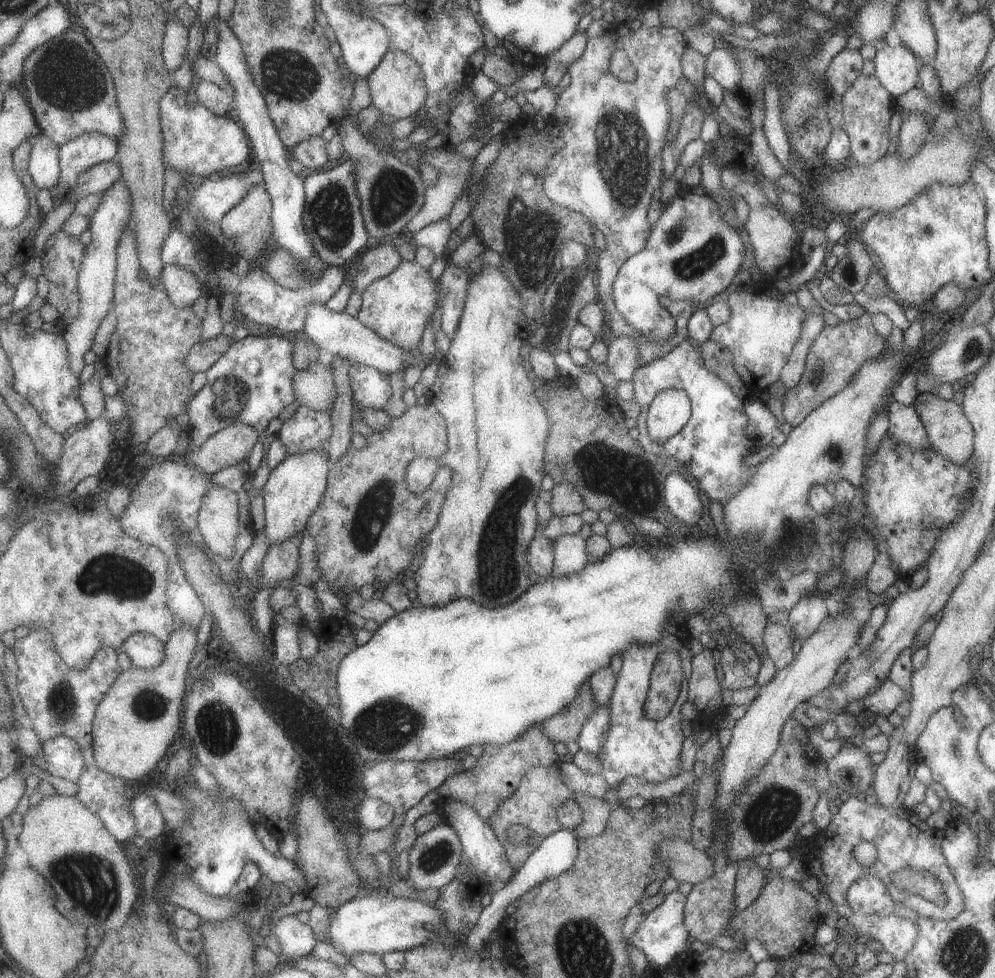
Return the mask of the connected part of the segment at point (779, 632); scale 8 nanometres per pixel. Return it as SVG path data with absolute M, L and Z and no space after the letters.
M767 623L764 628L763 643L766 655L771 658L775 669L785 667L794 658L793 636L788 627L778 623Z

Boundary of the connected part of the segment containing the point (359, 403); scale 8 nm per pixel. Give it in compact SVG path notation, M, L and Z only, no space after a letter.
M353 364L348 370L356 411L365 408L383 410L389 404L389 398L393 396L394 388L391 388L393 377L385 376L377 368Z

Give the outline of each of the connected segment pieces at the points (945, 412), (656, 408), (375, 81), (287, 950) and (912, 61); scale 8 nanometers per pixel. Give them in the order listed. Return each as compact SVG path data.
M931 393L918 394L912 404L915 412L919 414L919 420L927 432L929 445L943 458L947 458L951 464L961 466L965 460L969 460L973 451L973 428L962 412L962 406L958 406L951 399L941 400Z
M683 390L657 392L647 406L646 428L652 442L665 442L681 431L691 416L691 401Z
M392 49L367 80L372 104L377 106L383 114L397 120L422 115L427 105L428 84L421 65L413 56Z
M296 915L281 918L273 924L272 931L287 962L297 962L309 957L317 946L317 938L311 926L301 922Z
M891 40L877 47L874 76L892 98L918 86L917 74L919 74L918 59L900 43Z

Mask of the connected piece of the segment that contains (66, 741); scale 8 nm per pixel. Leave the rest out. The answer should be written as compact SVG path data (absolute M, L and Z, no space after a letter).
M57 736L44 742L47 771L73 783L79 782L86 768L85 758L77 740L67 736Z

